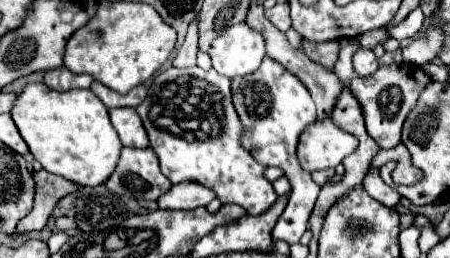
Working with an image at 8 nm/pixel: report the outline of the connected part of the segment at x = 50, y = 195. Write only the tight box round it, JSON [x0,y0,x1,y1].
[16,171,78,233]

